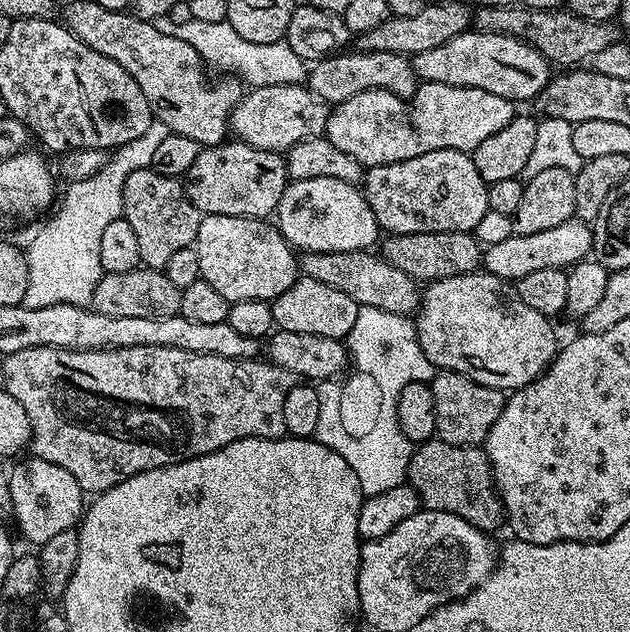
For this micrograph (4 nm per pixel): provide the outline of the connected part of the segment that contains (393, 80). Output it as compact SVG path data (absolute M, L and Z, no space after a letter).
M344 49L325 59L312 62L307 72L305 86L329 105L334 105L349 101L349 97L357 97L357 93L366 91L391 91L402 99L412 99L420 82L410 58L406 55Z

